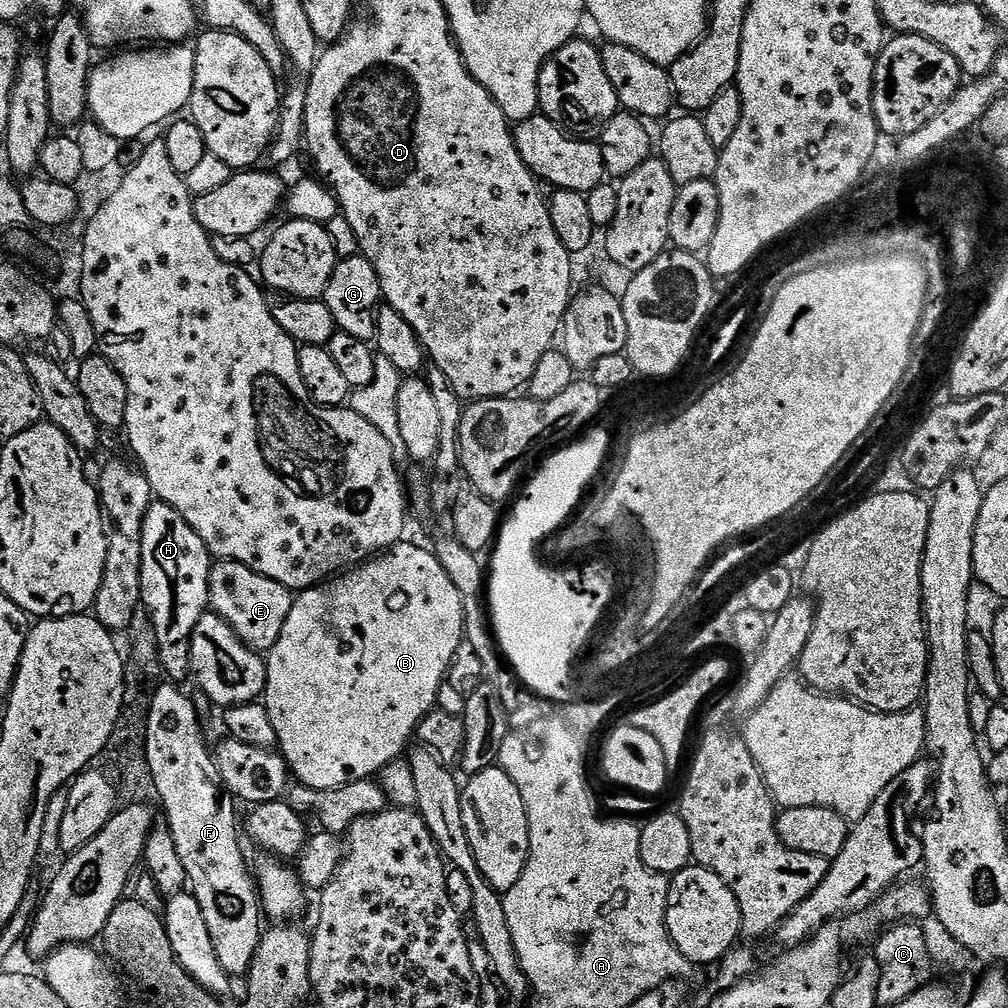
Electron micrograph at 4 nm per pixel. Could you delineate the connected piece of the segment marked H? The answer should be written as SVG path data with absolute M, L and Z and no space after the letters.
M154 502L148 507L142 532L142 590L140 599L148 607L152 633L160 651L163 675L172 682L189 679L192 666L192 635L198 618L209 611L208 587L214 557L193 530L169 504Z

